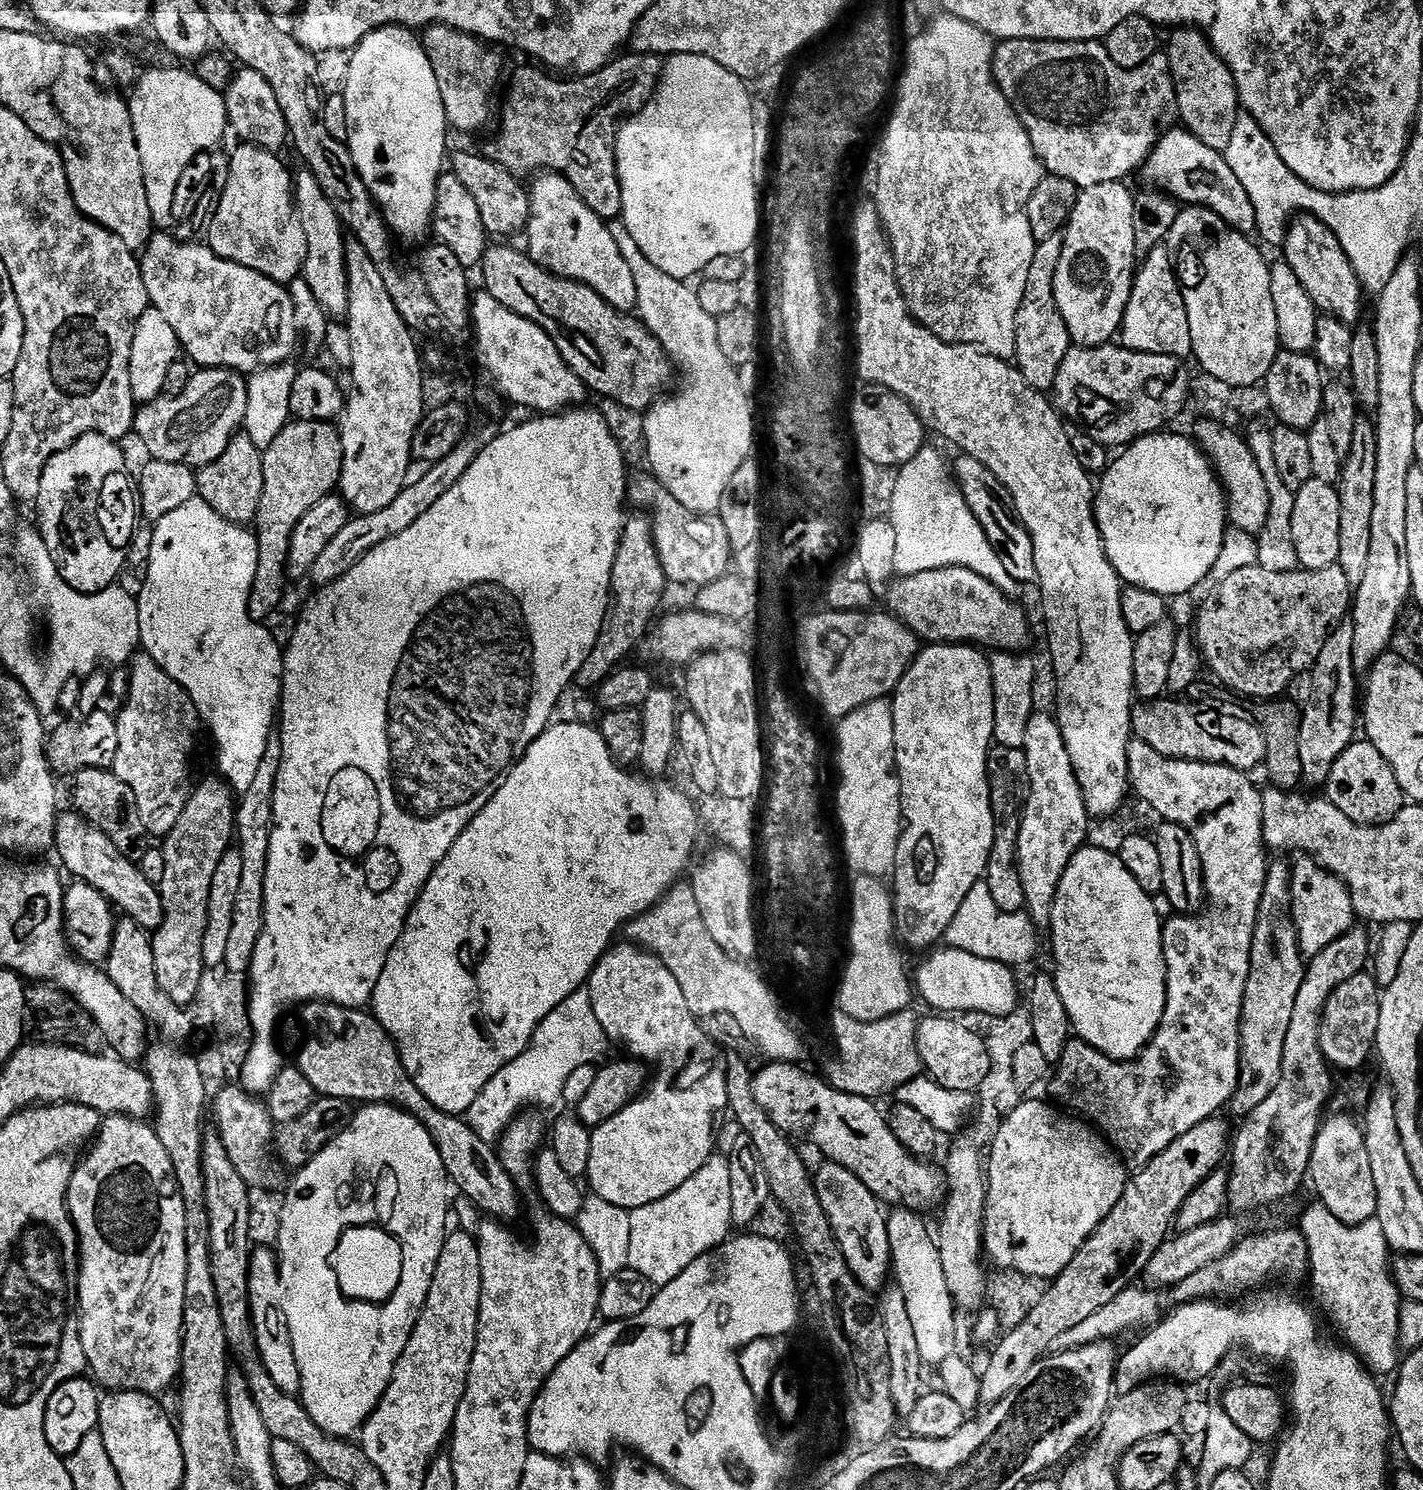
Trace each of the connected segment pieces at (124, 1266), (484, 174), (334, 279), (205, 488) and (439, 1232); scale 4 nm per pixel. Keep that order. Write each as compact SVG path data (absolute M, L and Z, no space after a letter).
M109 1116L101 1123L100 1131L90 1151L77 1163L76 1172L70 1178L68 1213L72 1216L76 1227L76 1238L80 1242L80 1283L78 1285L80 1337L88 1368L90 1372L93 1372L91 1375L95 1383L104 1390L145 1392L147 1396L159 1397L160 1392L166 1391L171 1384L173 1387L181 1375L186 1292L186 1206L182 1202L176 1175L170 1166L170 1154L166 1154L166 1146L162 1146L156 1129L151 1123L131 1116Z
M454 152L450 156L450 171L458 178L458 182L462 182L462 186L466 186L466 190L470 190L474 203L478 205L478 214L482 214L482 226L489 237L512 238L517 233L523 233L527 229L530 214L529 189L525 185L523 188L520 185L523 183L513 173L507 172L487 155Z
M300 170L294 176L294 215L306 238L306 258L302 273L303 283L310 286L317 304L332 318L348 315L348 279L344 273L345 229L339 214L330 206L322 194L322 186L312 177L311 172Z
M243 434L233 436L230 446L222 450L222 458L196 472L196 495L214 506L214 510L218 510L218 514L222 514L222 518L231 524L248 526L255 521L263 489L264 453Z
M369 1104L361 1107L353 1115L348 1129L338 1134L305 1168L299 1169L293 1176L296 1177L284 1196L284 1209L280 1212L278 1263L280 1285L284 1291L284 1317L290 1326L290 1342L294 1346L294 1358L300 1371L298 1399L323 1432L341 1438L352 1438L355 1437L355 1432L357 1435L361 1431L364 1416L372 1409L374 1397L380 1396L383 1380L388 1380L388 1375L398 1362L400 1348L404 1347L406 1328L420 1316L430 1294L444 1238L450 1231L450 1181L442 1166L442 1154L438 1154L438 1146L434 1146L434 1138L430 1138L426 1126L410 1113L394 1108L391 1104Z

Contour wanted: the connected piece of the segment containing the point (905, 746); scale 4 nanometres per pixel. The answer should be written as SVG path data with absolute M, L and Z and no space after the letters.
M928 644L924 649L917 651L916 659L906 670L906 674L900 680L899 686L890 697L892 705L892 717L894 718L894 750L896 751L896 776L900 780L900 801L902 802L902 810L904 811L904 818L902 821L902 831L900 833L900 841L898 842L898 854L896 855L896 870L894 873L894 881L896 880L896 888L892 892L893 910L895 912L895 935L908 948L924 948L923 950L932 950L937 947L947 937L948 927L950 922L954 922L954 914L958 914L958 906L962 906L962 898L966 898L966 894L970 894L970 890L975 884L981 883L984 871L988 865L990 858L990 850L994 846L994 814L990 806L990 786L988 785L988 749L993 747L994 741L992 735L994 734L994 682L992 681L992 665L989 657L979 647L971 644Z

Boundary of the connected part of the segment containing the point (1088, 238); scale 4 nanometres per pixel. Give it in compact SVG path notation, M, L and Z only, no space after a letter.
M1115 180L1083 189L1062 233L1062 258L1058 258L1058 270L1054 274L1054 302L1062 314L1062 322L1066 322L1073 345L1081 348L1101 348L1103 344L1115 341L1124 323L1134 273L1138 268L1134 242L1136 198L1133 189L1128 189L1128 186Z

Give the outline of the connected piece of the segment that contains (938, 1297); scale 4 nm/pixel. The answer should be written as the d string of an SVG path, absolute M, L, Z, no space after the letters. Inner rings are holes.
M903 1206L887 1213L892 1272L894 1284L906 1297L906 1310L918 1342L921 1365L938 1366L955 1353L954 1320L958 1305L952 1299L950 1286L946 1286L946 1274L942 1271L942 1254L938 1254L936 1237L919 1211Z

